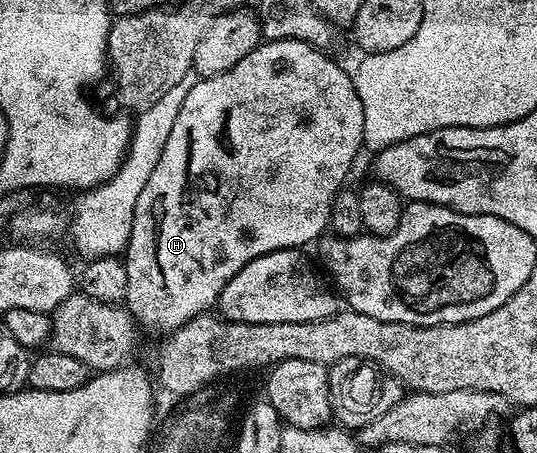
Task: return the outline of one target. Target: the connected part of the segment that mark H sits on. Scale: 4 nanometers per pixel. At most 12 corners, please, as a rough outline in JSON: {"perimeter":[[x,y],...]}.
{"perimeter":[[298,39],[197,84],[131,221],[168,333],[330,226],[353,76]]}

